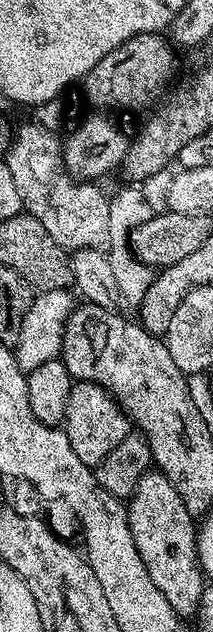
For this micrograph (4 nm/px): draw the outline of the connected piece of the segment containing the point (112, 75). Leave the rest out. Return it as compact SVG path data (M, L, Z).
M158 32L150 34L138 34L134 38L130 38L126 42L122 42L122 46L118 46L118 50L110 50L110 54L106 54L106 58L102 58L102 62L98 62L98 66L94 66L86 73L82 81L84 87L84 96L93 104L93 109L108 110L104 108L136 108L143 102L144 96L152 96L168 79L172 76L172 67L176 64L176 56L172 53L173 45Z

